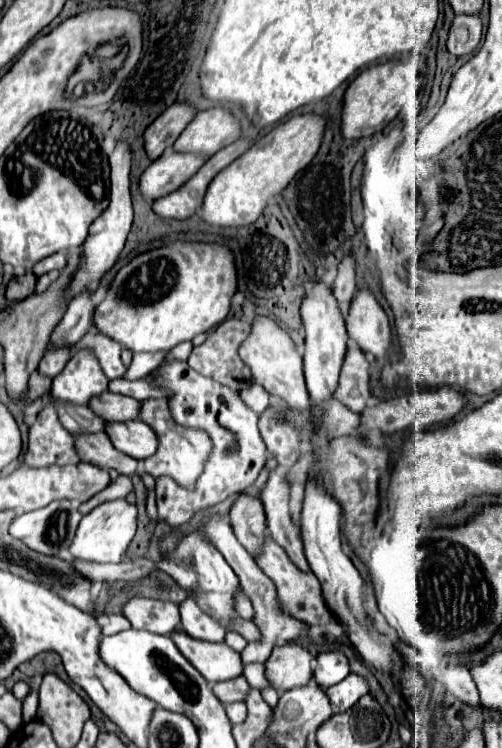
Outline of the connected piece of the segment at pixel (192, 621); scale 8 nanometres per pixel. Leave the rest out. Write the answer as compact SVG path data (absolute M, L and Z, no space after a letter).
M185 598L179 604L179 608L181 608L181 626L189 636L209 642L223 642L227 630L219 626L209 614L205 614L193 598Z

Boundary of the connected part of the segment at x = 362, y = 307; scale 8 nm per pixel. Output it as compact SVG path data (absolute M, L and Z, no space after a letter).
M357 288L349 312L347 312L347 332L369 356L381 358L391 350L391 328L387 314L381 304L367 288Z

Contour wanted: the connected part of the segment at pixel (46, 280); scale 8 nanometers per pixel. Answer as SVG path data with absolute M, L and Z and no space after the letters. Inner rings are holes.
M51 270L51 272L47 272L47 274L43 274L41 278L37 278L37 286L35 286L35 294L41 294L41 292L45 292L47 290L47 286L55 280L59 276L59 270Z

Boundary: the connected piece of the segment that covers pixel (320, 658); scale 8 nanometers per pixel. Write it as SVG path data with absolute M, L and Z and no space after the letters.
M323 652L317 654L313 664L313 680L317 686L327 690L329 686L341 682L349 676L349 662L343 652Z

